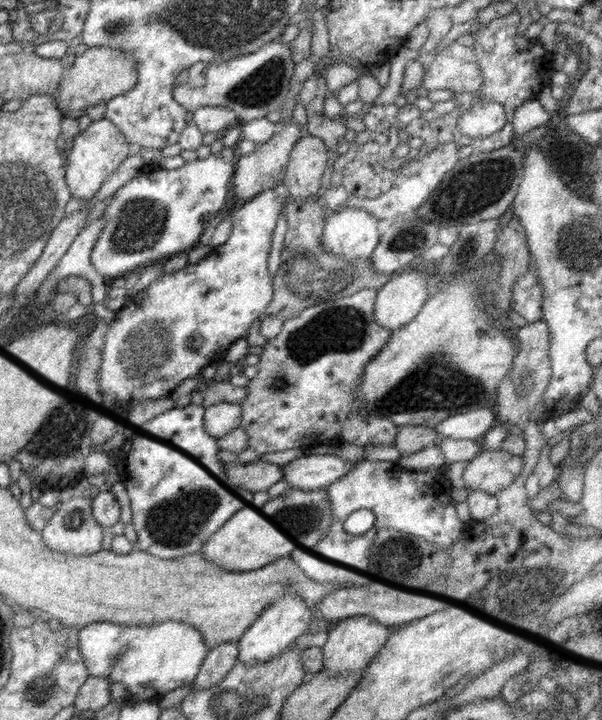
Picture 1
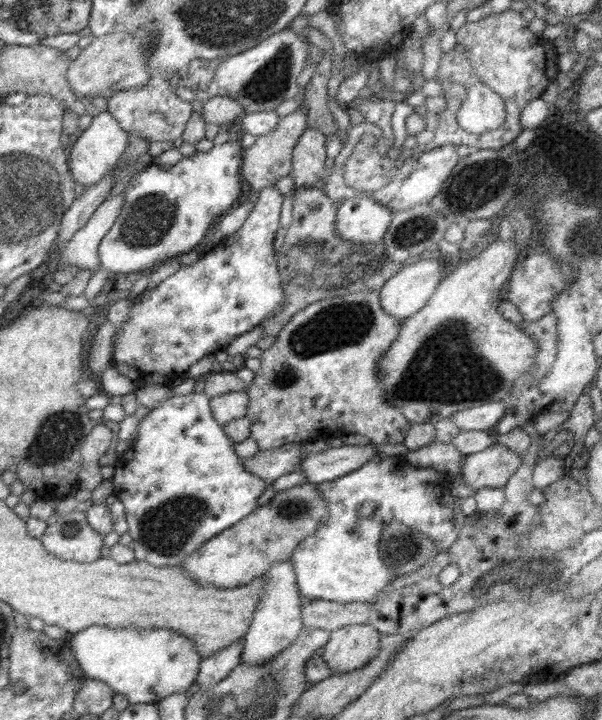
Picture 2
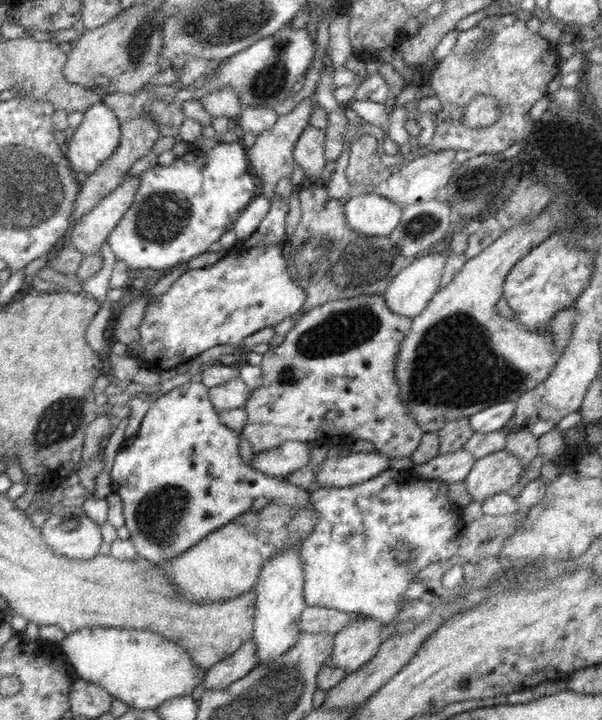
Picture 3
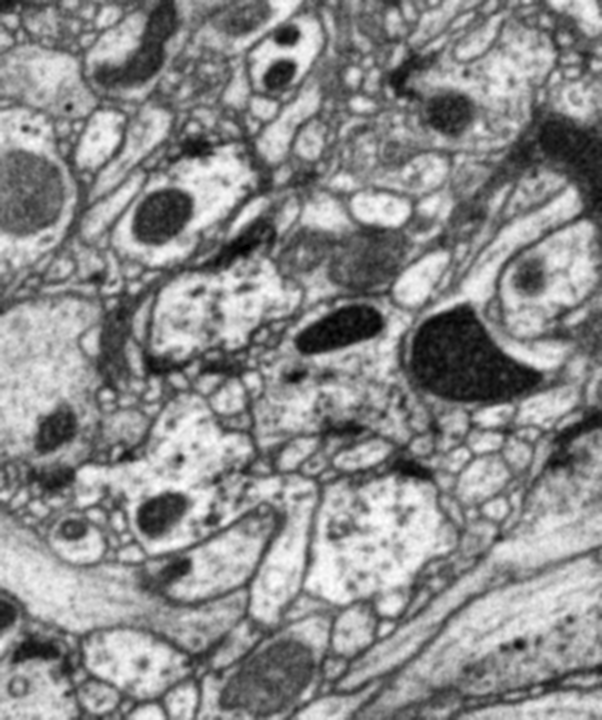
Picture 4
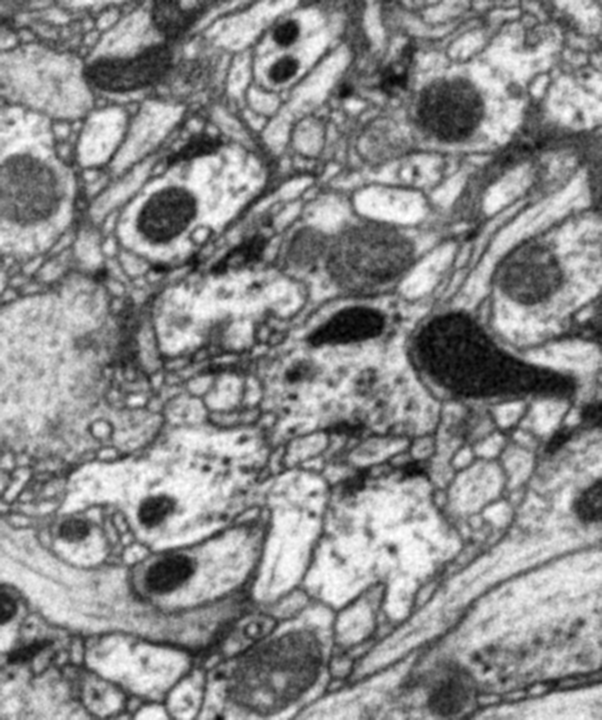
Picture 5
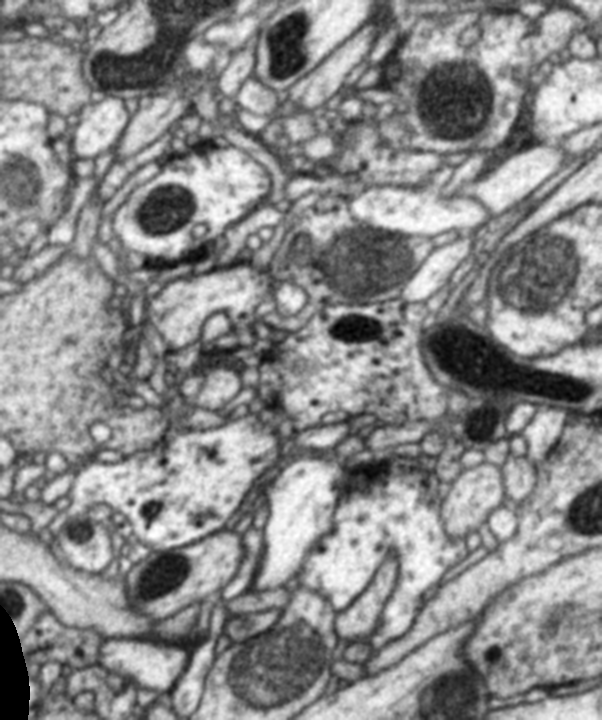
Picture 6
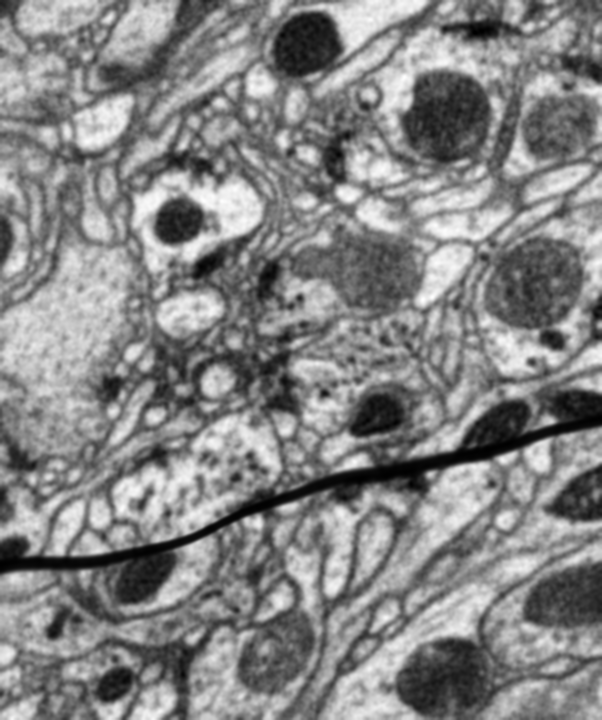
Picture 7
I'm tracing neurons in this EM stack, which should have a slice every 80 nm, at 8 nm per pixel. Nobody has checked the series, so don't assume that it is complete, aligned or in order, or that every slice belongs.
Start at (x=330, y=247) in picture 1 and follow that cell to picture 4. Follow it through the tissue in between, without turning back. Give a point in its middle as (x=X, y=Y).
(x=370, y=208)

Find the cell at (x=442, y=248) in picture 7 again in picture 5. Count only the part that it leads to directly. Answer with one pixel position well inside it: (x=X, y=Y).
(x=420, y=281)

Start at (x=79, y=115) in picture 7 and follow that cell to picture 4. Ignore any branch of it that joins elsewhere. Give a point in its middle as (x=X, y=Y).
(x=104, y=134)

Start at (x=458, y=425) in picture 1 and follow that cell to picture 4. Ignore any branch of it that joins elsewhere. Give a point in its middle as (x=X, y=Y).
(x=498, y=415)

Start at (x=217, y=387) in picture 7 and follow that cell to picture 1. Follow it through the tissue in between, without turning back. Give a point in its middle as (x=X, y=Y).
(x=220, y=419)

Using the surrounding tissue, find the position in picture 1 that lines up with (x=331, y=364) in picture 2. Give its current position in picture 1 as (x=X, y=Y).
(x=328, y=370)

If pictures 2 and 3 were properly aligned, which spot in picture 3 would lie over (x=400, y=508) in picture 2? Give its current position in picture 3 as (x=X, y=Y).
(x=405, y=518)

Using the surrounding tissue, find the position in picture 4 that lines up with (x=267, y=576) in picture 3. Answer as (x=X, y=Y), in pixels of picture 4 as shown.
(x=266, y=569)

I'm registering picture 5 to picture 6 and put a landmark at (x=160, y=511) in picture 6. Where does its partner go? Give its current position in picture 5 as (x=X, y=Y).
(x=162, y=509)

